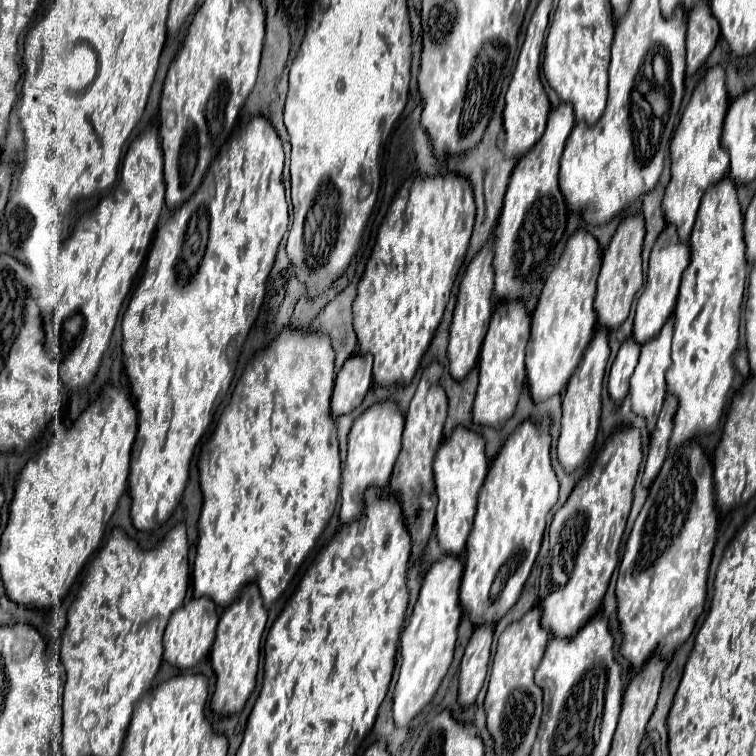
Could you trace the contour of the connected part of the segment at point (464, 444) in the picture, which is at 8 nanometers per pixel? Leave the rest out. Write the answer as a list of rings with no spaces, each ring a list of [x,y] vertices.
[[[462,426],[454,430],[450,440],[444,440],[434,460],[434,480],[438,494],[436,538],[446,554],[458,556],[466,548],[466,538],[474,524],[478,492],[488,474],[488,460],[484,454],[484,438]]]

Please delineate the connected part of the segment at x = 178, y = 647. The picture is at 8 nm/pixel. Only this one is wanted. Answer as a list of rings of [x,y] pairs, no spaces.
[[[194,598],[178,608],[164,632],[164,660],[176,668],[192,668],[210,654],[218,624],[216,604],[210,598]]]

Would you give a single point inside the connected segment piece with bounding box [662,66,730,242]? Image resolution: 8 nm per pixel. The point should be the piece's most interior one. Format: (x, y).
(699, 160)

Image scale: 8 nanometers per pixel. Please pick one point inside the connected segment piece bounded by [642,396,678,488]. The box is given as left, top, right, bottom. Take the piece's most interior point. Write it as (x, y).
(659, 442)

